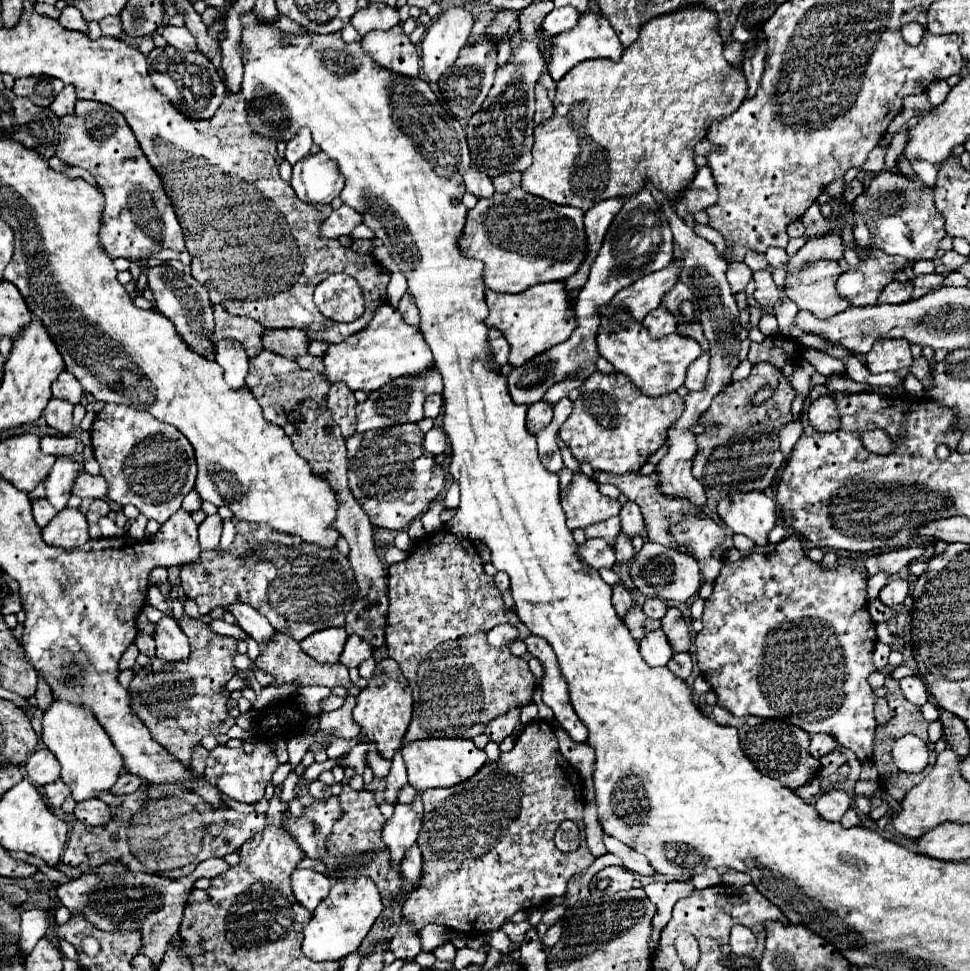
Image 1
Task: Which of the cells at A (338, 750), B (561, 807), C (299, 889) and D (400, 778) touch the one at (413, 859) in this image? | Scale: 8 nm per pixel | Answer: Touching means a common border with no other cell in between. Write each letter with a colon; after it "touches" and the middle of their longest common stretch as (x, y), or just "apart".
A: apart
B: touches (423, 866)
C: apart
D: apart

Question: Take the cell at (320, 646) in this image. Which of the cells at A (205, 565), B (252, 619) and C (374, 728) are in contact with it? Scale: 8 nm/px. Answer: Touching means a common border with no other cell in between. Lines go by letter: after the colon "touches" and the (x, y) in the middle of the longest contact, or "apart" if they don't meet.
A: touches (321, 629)
B: apart
C: apart

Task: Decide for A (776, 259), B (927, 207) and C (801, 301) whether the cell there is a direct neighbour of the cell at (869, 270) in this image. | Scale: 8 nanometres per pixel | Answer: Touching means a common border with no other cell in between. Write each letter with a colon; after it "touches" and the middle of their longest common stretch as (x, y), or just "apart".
A: apart
B: touches (890, 254)
C: touches (840, 293)

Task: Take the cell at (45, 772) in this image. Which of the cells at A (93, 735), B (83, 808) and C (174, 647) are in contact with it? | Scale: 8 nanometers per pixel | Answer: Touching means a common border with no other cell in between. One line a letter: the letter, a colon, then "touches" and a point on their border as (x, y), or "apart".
A: touches (55, 759)
B: apart
C: apart

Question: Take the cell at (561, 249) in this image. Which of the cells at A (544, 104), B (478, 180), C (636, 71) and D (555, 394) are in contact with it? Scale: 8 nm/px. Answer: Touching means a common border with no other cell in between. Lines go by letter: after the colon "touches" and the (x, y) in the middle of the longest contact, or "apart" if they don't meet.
A: apart
B: touches (487, 198)
C: touches (551, 201)
D: apart

